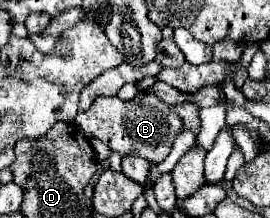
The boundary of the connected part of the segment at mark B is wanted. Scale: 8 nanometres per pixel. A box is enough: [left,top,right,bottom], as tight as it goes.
[76,94,182,164]

